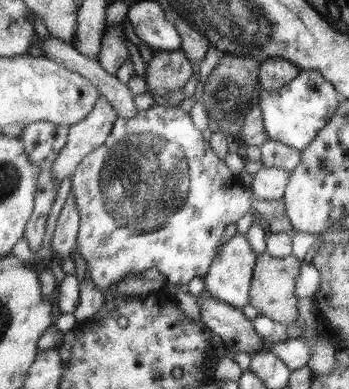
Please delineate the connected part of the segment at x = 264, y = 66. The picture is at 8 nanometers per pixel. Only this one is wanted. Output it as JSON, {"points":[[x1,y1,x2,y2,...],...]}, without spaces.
{"points":[[279,57,267,58,259,65,258,83,269,91,275,91,299,75,300,67,295,66,293,62]]}

